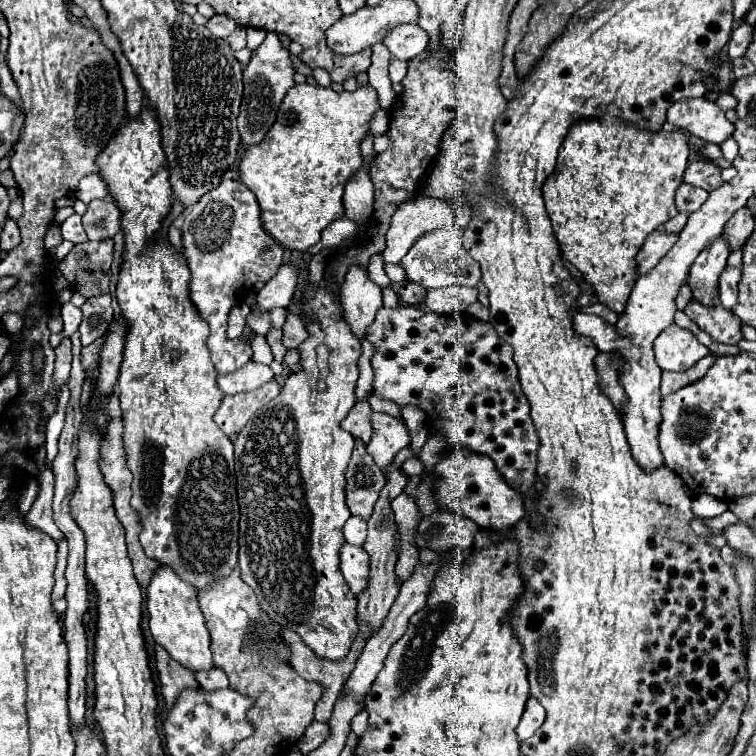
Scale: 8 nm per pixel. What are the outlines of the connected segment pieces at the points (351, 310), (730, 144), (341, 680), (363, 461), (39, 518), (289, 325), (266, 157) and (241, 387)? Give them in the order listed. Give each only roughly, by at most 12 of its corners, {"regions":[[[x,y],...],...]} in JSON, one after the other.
{"regions":[[[351,266],[341,304],[353,334],[383,306],[381,288],[367,270]],[[731,136],[720,145],[723,158],[733,161],[738,146]],[[369,624],[343,660],[317,658],[297,632],[283,630],[289,664],[299,676],[327,686],[315,720],[331,718],[365,642]],[[355,440],[345,478],[351,514],[367,520],[385,474]],[[45,446],[33,460],[39,468],[39,494],[25,516],[29,526],[61,540],[53,522],[53,472],[45,466]],[[289,312],[283,346],[297,348],[305,340],[301,314]],[[297,84],[239,180],[281,246],[343,218],[379,106]],[[253,360],[233,374],[219,374],[225,394],[249,392],[273,380],[271,368]]]}

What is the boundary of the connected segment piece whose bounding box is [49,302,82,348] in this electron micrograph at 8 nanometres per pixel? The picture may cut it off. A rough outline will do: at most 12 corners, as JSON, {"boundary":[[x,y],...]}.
{"boundary":[[71,302],[61,307],[63,331],[52,334],[49,342],[56,348],[70,338],[82,321],[81,309]]}

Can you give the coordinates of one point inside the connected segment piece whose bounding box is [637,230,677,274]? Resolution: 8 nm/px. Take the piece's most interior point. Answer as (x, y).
(658, 243)

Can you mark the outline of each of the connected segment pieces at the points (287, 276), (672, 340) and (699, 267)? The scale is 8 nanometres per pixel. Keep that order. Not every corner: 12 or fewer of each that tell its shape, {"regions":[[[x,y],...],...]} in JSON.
{"regions":[[[283,264],[259,292],[253,314],[287,308],[297,268]],[[671,324],[655,340],[661,370],[683,372],[711,354]],[[717,238],[691,266],[689,284],[703,304],[719,296],[729,242]]]}

